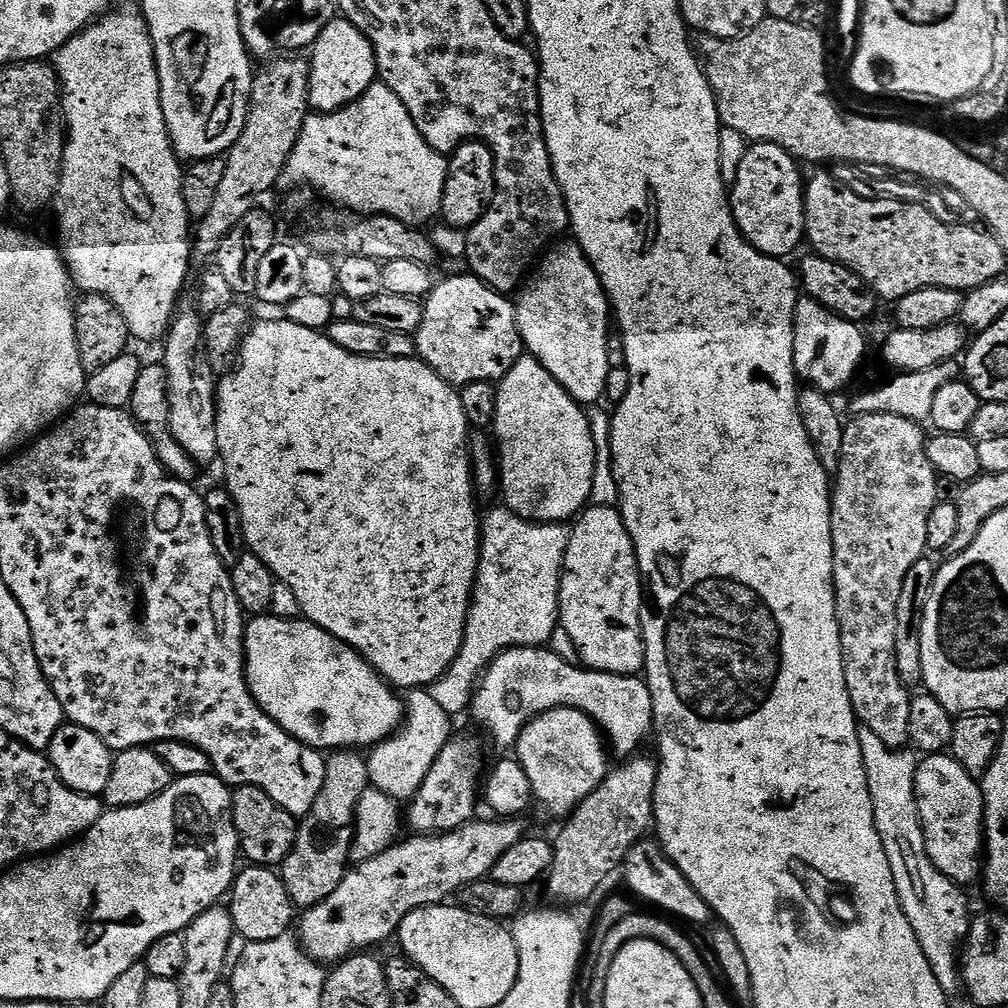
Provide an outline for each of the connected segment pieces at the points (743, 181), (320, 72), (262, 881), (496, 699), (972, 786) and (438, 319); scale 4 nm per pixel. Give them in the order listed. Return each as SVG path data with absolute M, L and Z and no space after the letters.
M753 143L748 153L742 158L742 166L738 166L738 174L730 185L732 213L740 234L748 243L753 244L764 256L788 258L788 255L806 240L804 230L804 190L806 176L800 173L801 165L796 157L777 144Z
M337 18L331 20L318 34L310 49L309 105L317 113L336 112L347 104L355 104L372 84L377 83L376 47L350 21Z
M248 866L245 869L233 880L230 889L230 911L235 935L239 939L241 936L241 941L253 944L289 935L294 928L294 905L290 894L286 894L283 875L279 871L259 866Z
M548 646L507 648L502 655L494 658L488 671L480 677L476 695L472 697L470 716L492 735L492 740L498 747L511 749L531 720L555 708L578 708L581 712L585 712L606 737L611 751L613 753L616 751L620 758L628 758L639 753L640 743L647 736L651 737L654 732L652 695L647 683L639 675L619 676L613 672L594 672L583 666L563 661Z
M928 754L916 766L916 805L924 831L926 854L957 886L981 879L984 839L984 790L950 754Z
M463 275L448 276L441 284L440 281L433 283L431 292L423 301L422 322L414 334L416 356L453 386L487 380L499 382L503 376L510 374L510 366L514 366L514 362L518 362L526 352L516 321L516 305L505 293L494 291L477 276Z

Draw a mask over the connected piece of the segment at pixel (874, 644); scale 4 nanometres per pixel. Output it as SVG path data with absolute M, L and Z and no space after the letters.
M862 414L853 415L852 421L844 424L842 434L842 454L838 462L838 470L834 473L834 487L832 494L832 561L834 562L834 578L832 585L836 588L836 617L840 627L840 641L842 642L842 654L844 655L844 673L846 674L846 690L850 694L852 709L856 711L857 721L867 731L878 734L886 746L897 750L903 749L909 743L908 731L910 730L910 702L913 693L909 691L898 674L898 662L896 661L896 619L898 618L898 598L902 594L902 582L906 582L906 574L910 574L910 566L914 562L925 559L929 551L926 542L926 522L930 522L930 510L941 499L942 493L938 490L938 473L928 457L928 445L926 435L917 421L910 418L902 418L898 414Z

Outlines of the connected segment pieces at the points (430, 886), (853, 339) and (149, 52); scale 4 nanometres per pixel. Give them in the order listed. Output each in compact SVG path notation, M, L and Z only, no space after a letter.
M488 818L492 820L473 819L472 823L455 828L453 832L439 834L412 834L409 840L401 839L392 844L384 853L363 861L349 870L338 890L318 906L307 909L298 920L298 939L305 952L313 960L321 962L339 962L361 950L372 950L375 944L388 940L400 931L400 924L410 914L427 904L445 903L452 895L459 893L468 884L483 880L491 873L492 867L522 838L521 821L516 818Z
M801 298L794 314L794 366L797 377L819 392L837 394L856 374L868 344L859 323L834 314L816 300Z
M132 4L105 12L54 54L66 125L64 161L54 209L60 227L59 243L73 285L81 293L97 292L114 302L122 318L126 318L133 341L160 342L167 337L178 311L176 303L188 276L190 260L187 255L180 256L180 236L172 232L174 153L160 101L156 51L143 11Z

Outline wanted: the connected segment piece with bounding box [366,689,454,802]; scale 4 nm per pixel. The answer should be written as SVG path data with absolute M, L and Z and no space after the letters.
M411 689L404 696L404 723L367 755L369 783L399 802L412 799L426 774L454 735L453 717L446 714L427 689Z

